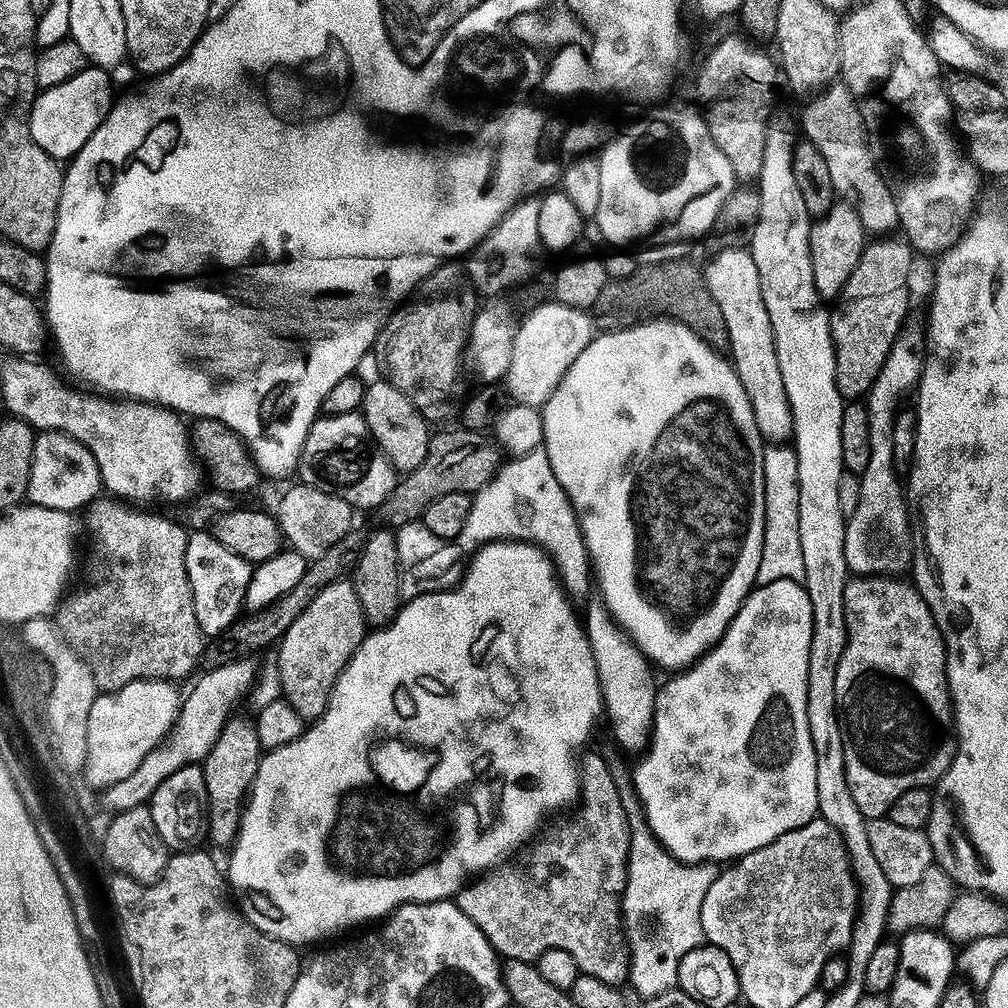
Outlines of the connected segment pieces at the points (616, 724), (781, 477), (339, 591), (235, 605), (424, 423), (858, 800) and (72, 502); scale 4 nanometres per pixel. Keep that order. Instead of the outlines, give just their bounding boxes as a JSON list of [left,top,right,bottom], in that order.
[[582,599,658,754],[757,442,806,585],[274,582,365,722],[186,531,253,638],[362,378,430,473],[834,575,956,818],[27,432,101,513]]

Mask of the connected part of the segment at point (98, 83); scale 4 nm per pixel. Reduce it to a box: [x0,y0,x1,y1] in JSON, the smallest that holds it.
[28,66,114,162]

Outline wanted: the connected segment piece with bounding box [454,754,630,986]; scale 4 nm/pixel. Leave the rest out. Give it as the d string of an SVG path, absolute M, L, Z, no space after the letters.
M598 754L587 756L585 755L582 760L582 795L579 797L578 807L575 809L575 811L577 810L576 817L566 821L565 824L558 825L557 828L550 829L548 833L545 831L543 834L537 835L527 849L527 852L529 851L528 865L525 868L497 867L495 870L489 871L483 878L475 879L472 883L461 888L454 897L454 903L462 910L462 914L466 914L466 918L470 918L470 922L474 922L474 926L478 926L478 930L482 930L482 934L486 934L486 938L501 957L534 962L541 954L551 948L566 950L566 954L570 954L570 958L574 958L574 962L578 962L583 975L598 978L598 982L620 986L628 979L629 966L626 941L622 931L620 897L624 895L624 883L628 873L630 826L626 818L626 810L622 810L622 798L618 798L618 786L614 786L614 778L610 778L610 770L606 770L606 762Z

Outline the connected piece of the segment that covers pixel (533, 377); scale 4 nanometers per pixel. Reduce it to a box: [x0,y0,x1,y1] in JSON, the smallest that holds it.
[503,302,594,409]

